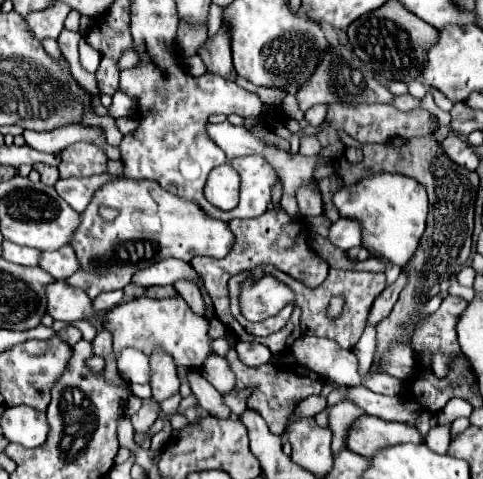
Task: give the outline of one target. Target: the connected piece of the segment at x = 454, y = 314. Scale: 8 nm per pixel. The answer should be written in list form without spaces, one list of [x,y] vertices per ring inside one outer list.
[[[448,296],[442,300],[442,306],[436,310],[436,314],[432,314],[430,318],[426,318],[422,322],[422,326],[418,326],[416,334],[414,334],[414,348],[416,350],[430,350],[434,354],[432,358],[432,372],[438,376],[438,378],[444,378],[446,372],[448,372],[448,366],[450,366],[450,360],[452,356],[460,354],[460,346],[458,346],[458,340],[456,340],[456,322],[458,322],[458,316],[462,314],[462,310],[466,308],[466,300],[464,298],[458,298],[458,296]]]

